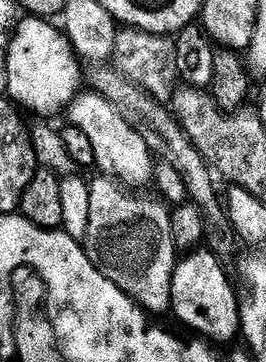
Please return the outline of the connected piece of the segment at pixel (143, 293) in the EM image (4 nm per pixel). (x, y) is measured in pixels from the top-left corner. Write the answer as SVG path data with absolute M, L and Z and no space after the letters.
M97 175L94 181L88 182L88 187L89 205L97 205L109 223L101 229L97 241L83 243L87 259L91 259L92 264L103 263L109 255L119 255L119 265L111 271L111 279L123 287L127 296L135 295L146 314L168 314L173 304L171 279L179 260L179 250L172 237L170 210L160 200L157 202L149 197L140 197L129 190L132 188L109 176Z

